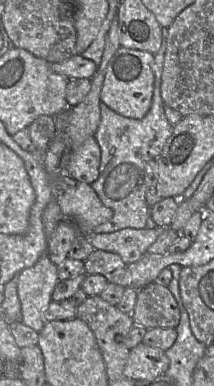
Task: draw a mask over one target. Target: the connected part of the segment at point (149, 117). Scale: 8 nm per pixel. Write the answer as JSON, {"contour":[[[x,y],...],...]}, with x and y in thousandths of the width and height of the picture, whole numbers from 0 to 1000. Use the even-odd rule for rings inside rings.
{"contour":[[[757,73],[748,130],[720,142],[720,236],[696,290],[664,308],[579,303],[467,269],[472,313],[444,360],[472,386],[472,422],[458,464],[421,477],[472,523],[528,547],[514,573],[453,585],[435,604],[528,604],[570,593],[673,593],[701,557],[701,536],[682,521],[682,425],[748,404],[780,363],[804,347],[808,326],[771,301],[752,249],[752,197],[780,119],[780,78]]]}

